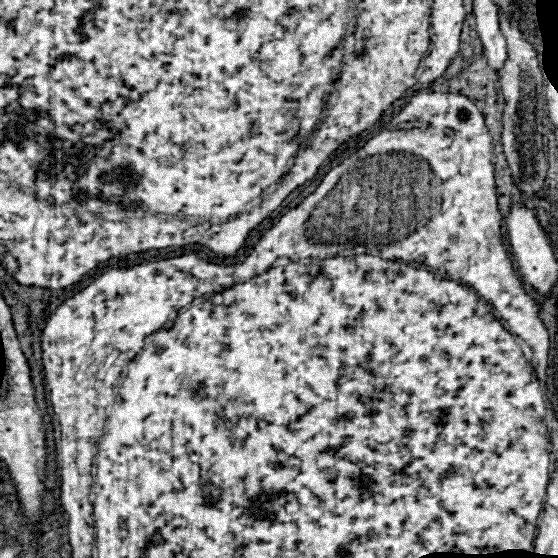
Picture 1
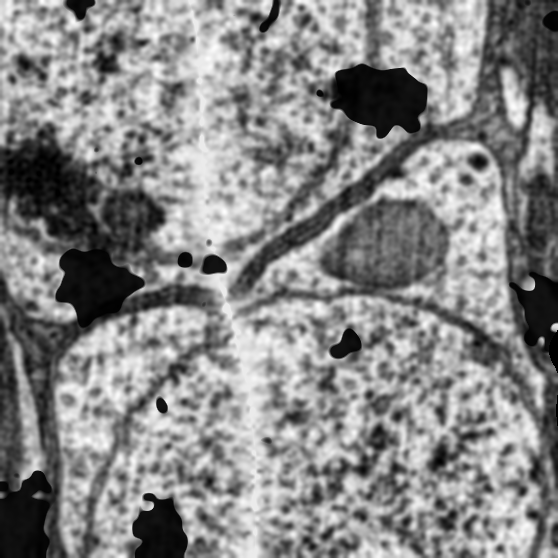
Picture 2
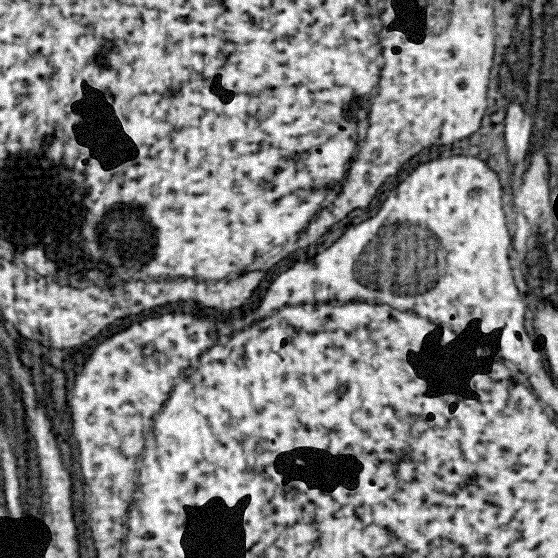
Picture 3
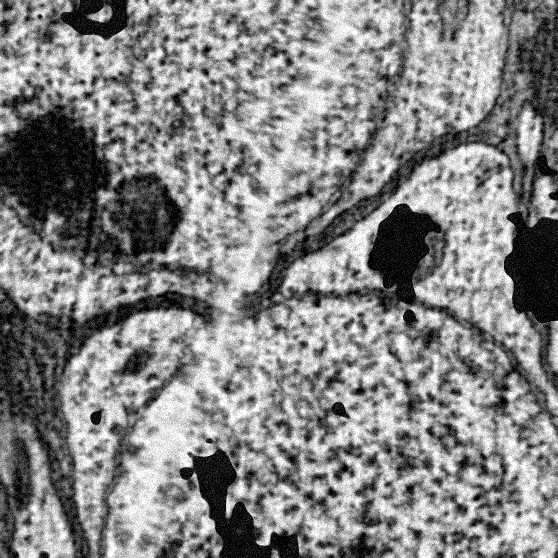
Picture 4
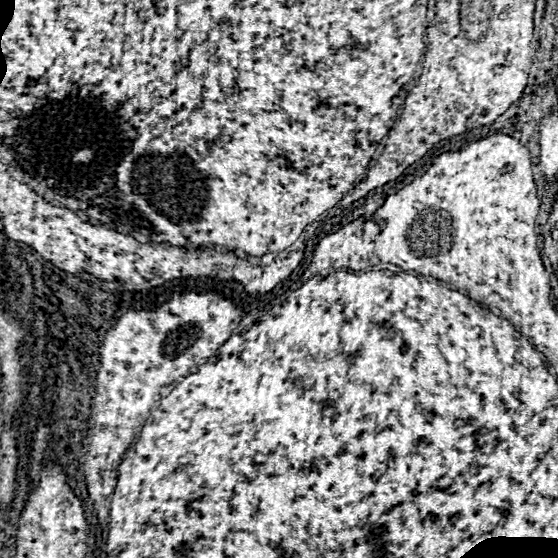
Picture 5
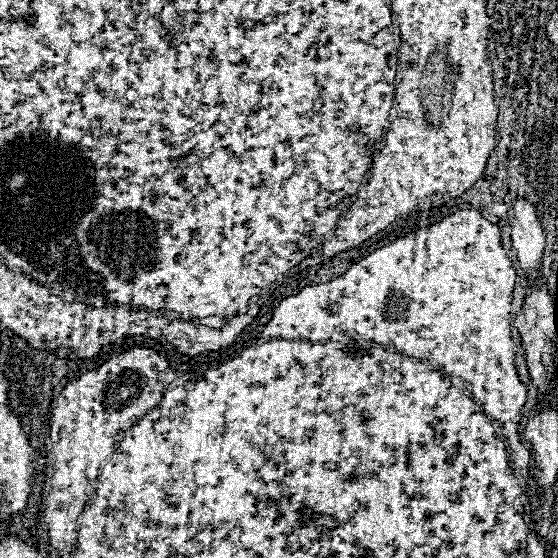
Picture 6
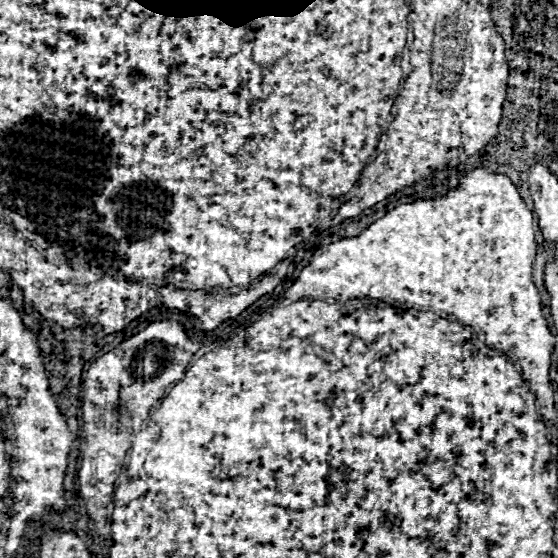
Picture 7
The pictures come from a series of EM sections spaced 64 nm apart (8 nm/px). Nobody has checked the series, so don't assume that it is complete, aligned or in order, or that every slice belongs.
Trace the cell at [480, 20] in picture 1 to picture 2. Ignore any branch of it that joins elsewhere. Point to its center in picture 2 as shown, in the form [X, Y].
[517, 105]

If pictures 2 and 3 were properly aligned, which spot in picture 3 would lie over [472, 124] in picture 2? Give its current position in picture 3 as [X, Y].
[472, 139]

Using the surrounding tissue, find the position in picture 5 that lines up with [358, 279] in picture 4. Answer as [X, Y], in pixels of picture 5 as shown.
[378, 256]

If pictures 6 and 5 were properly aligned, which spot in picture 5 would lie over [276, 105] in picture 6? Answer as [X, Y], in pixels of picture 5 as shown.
[304, 54]

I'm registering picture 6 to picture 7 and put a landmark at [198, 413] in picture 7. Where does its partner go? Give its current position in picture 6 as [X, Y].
[170, 446]

